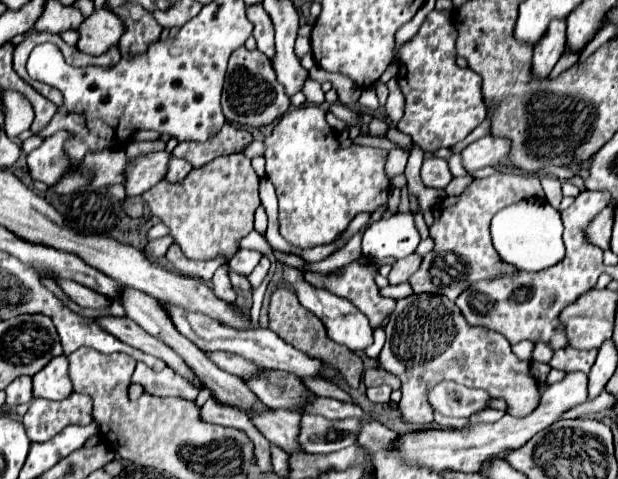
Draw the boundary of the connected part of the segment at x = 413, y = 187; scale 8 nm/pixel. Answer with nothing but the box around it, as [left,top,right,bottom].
[405,144,445,238]

